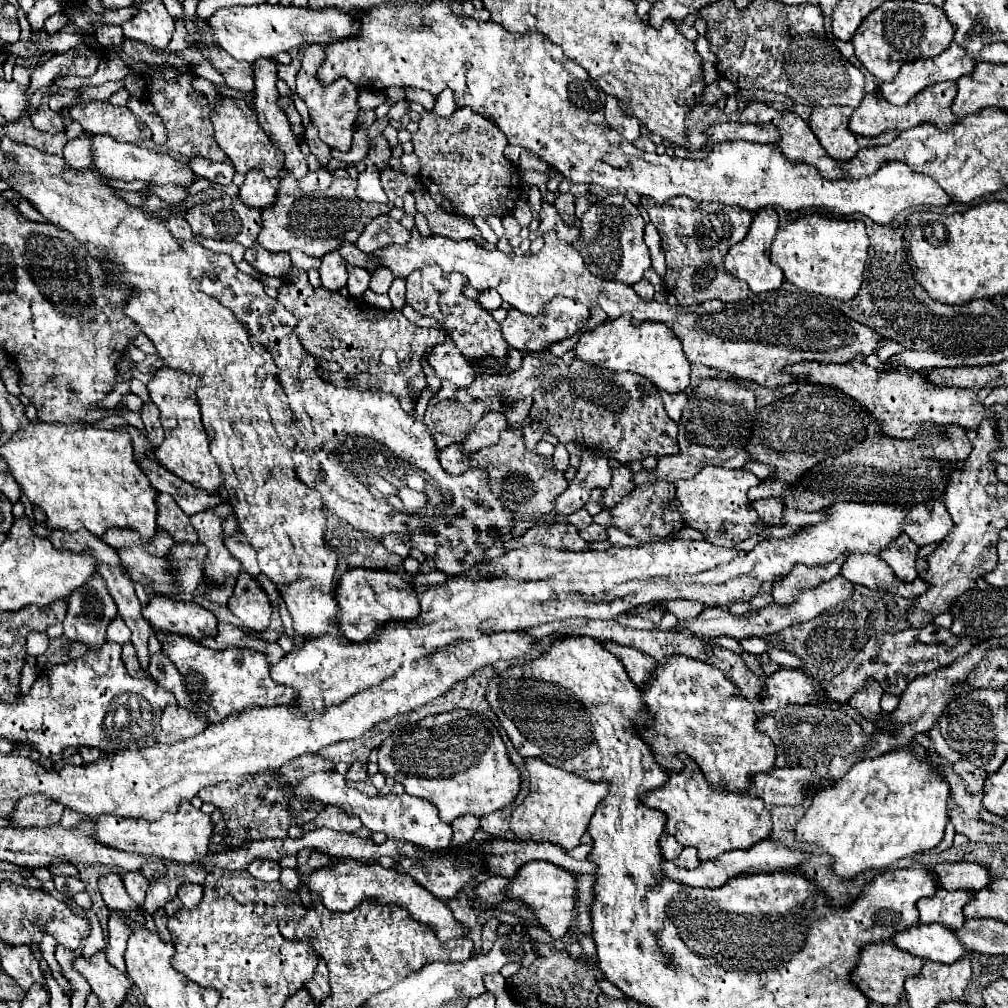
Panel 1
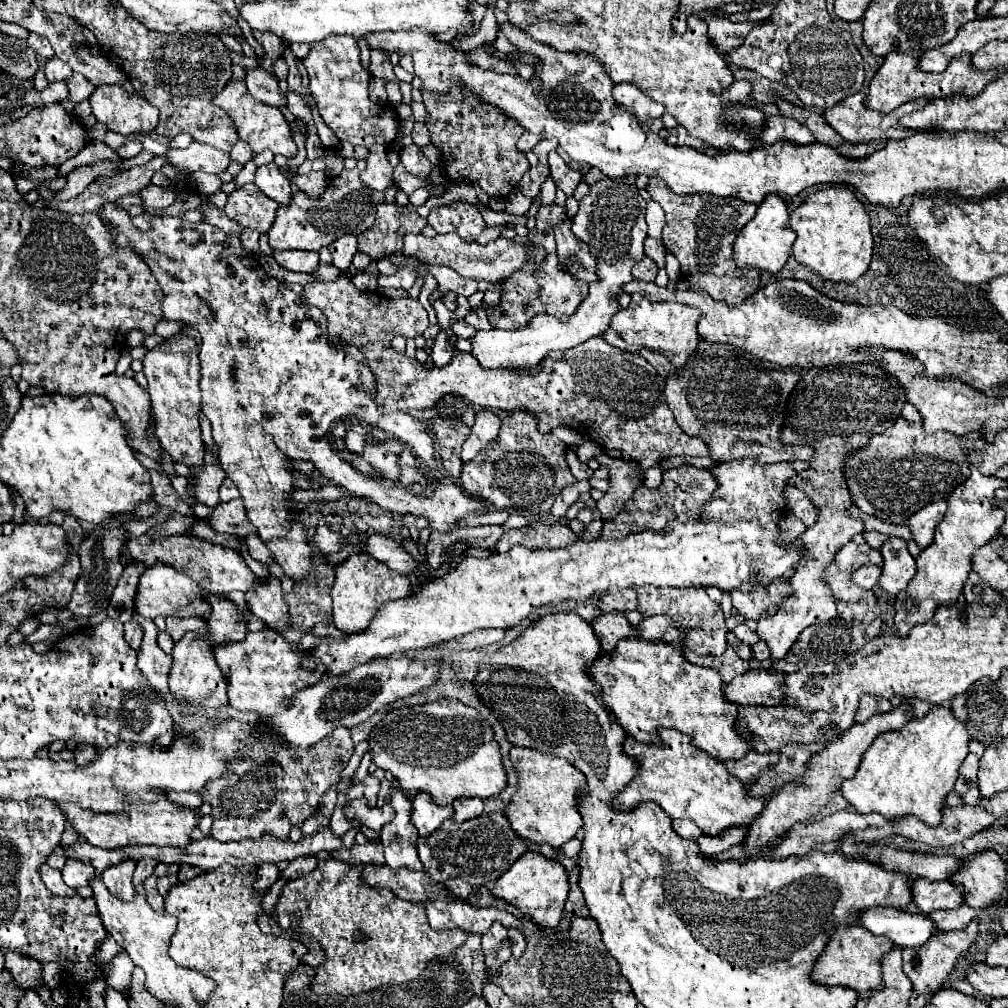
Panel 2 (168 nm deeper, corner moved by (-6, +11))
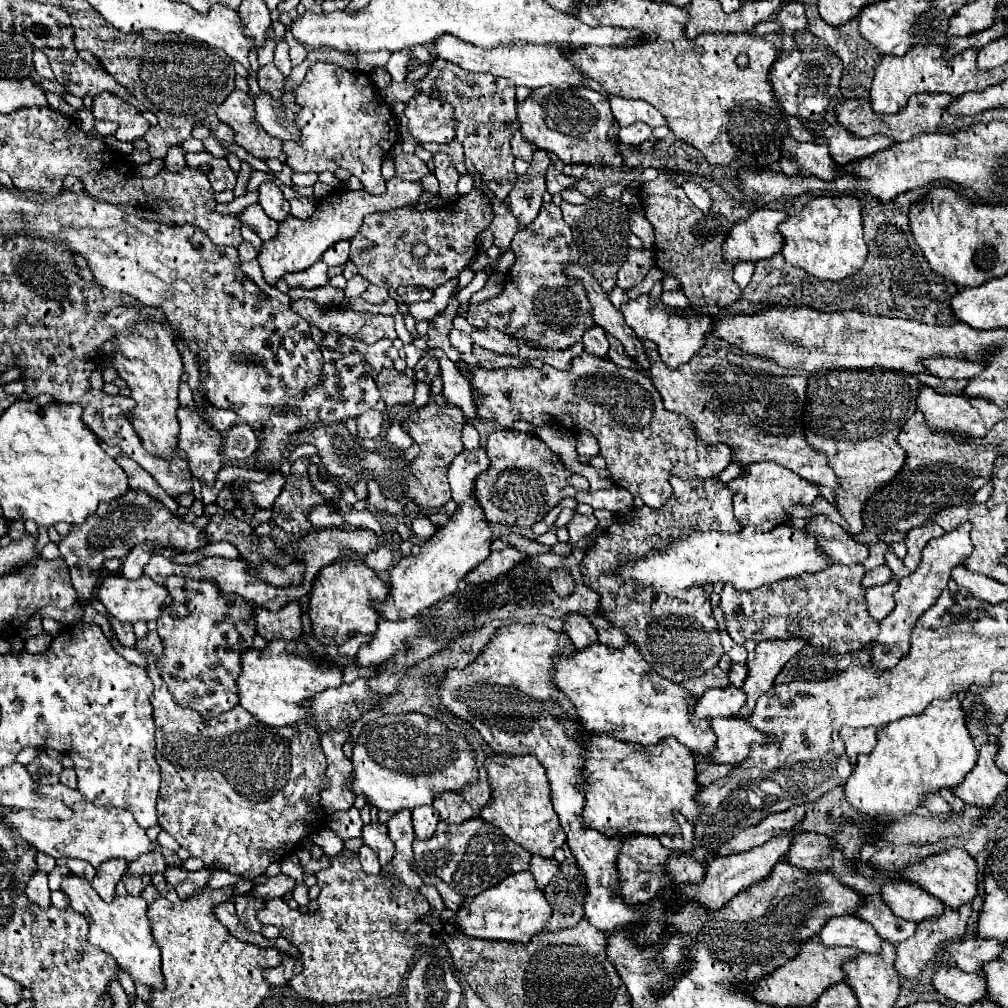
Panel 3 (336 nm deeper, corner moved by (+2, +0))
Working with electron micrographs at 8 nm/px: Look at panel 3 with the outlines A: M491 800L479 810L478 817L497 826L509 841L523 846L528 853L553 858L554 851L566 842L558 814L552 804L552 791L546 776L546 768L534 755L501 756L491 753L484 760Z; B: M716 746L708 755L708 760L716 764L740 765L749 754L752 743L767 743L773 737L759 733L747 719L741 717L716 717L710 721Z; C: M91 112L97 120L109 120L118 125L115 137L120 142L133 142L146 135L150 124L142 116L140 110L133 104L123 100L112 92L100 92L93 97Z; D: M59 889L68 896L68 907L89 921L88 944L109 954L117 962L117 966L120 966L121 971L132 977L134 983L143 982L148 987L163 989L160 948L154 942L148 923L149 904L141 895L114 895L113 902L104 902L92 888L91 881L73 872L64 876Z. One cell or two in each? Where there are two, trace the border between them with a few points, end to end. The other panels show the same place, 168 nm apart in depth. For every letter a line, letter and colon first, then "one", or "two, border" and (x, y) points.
A: one
B: one
C: one
D: one

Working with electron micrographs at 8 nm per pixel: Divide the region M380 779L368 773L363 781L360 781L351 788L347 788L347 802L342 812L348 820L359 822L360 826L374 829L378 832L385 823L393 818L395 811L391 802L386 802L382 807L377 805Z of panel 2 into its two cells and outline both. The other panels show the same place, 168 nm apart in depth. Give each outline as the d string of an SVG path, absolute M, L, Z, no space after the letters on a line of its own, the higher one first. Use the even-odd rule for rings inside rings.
M368 773L363 781L354 784L351 788L347 788L347 802L351 802L353 799L365 799L371 806L377 805L380 784L380 779L376 775Z
M353 799L346 802L342 812L348 820L359 822L360 826L374 829L378 832L385 823L393 818L395 811L391 802L386 802L382 807L371 806L365 799Z

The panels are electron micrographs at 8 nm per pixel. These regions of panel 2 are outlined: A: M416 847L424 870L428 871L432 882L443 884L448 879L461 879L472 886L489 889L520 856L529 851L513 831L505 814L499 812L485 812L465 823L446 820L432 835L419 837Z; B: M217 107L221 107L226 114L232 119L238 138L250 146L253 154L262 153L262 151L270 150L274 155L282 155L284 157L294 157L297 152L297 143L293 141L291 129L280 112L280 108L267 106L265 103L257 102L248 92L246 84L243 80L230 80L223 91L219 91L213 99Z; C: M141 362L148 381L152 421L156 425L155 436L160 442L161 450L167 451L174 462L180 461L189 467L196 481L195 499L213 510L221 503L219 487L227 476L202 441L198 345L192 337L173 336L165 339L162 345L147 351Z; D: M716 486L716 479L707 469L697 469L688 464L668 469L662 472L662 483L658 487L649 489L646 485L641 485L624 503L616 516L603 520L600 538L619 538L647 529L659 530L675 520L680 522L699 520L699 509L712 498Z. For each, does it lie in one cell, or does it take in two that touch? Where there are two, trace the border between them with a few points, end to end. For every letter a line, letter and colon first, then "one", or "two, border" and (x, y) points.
A: one
B: one
C: two, border (207, 450), (204, 453), (203, 463), (191, 470)
D: one

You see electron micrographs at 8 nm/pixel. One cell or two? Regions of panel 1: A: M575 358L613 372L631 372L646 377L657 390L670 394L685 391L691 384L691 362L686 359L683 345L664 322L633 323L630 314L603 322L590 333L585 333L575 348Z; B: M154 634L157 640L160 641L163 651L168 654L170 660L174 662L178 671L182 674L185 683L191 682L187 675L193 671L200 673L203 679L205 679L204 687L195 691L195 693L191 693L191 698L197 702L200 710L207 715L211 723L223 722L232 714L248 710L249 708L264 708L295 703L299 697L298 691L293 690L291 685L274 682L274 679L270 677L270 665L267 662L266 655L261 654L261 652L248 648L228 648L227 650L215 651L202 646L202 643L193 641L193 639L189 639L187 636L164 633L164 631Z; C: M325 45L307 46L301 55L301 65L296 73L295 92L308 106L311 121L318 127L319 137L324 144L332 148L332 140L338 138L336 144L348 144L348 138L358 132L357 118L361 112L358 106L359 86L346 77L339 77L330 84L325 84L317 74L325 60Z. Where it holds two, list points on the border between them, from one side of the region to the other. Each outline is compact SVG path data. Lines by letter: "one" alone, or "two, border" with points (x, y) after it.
A: one
B: one
C: one

